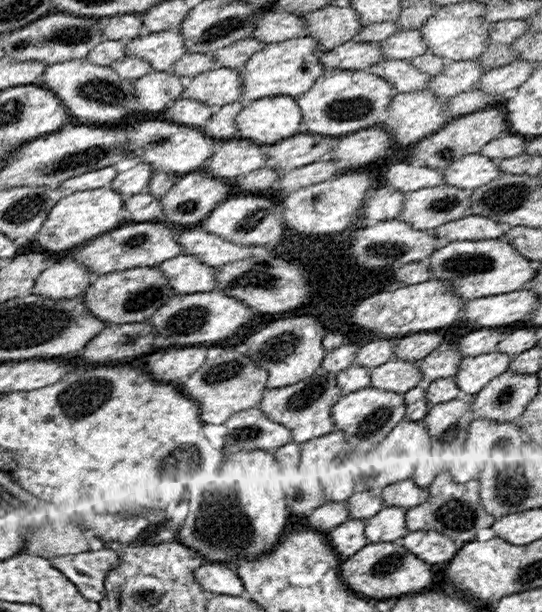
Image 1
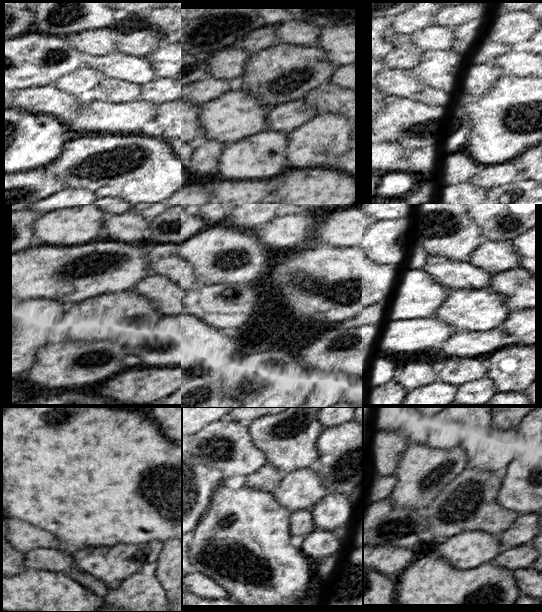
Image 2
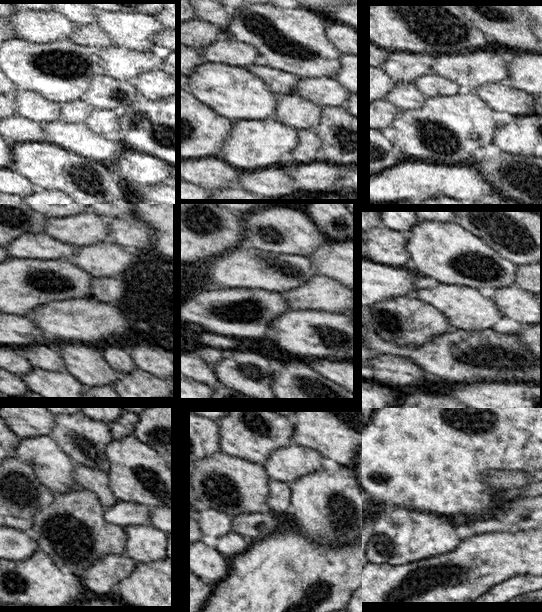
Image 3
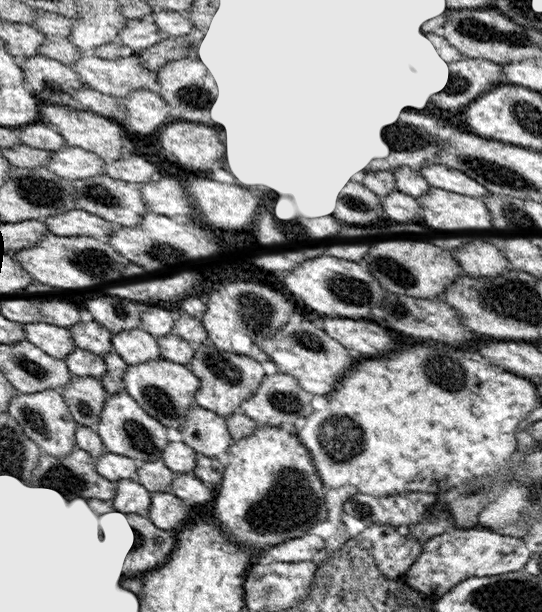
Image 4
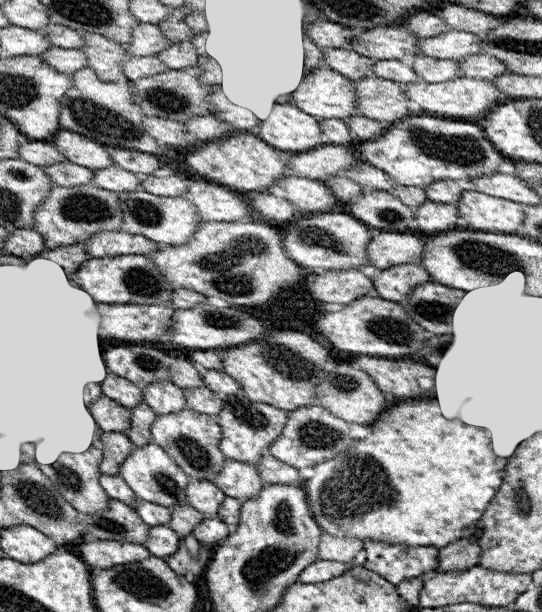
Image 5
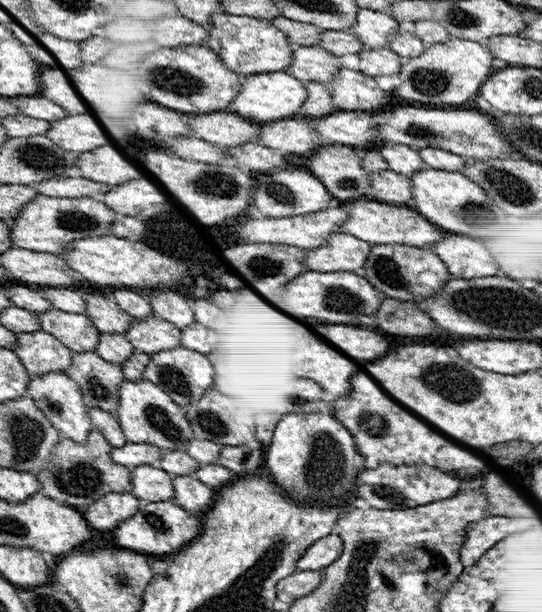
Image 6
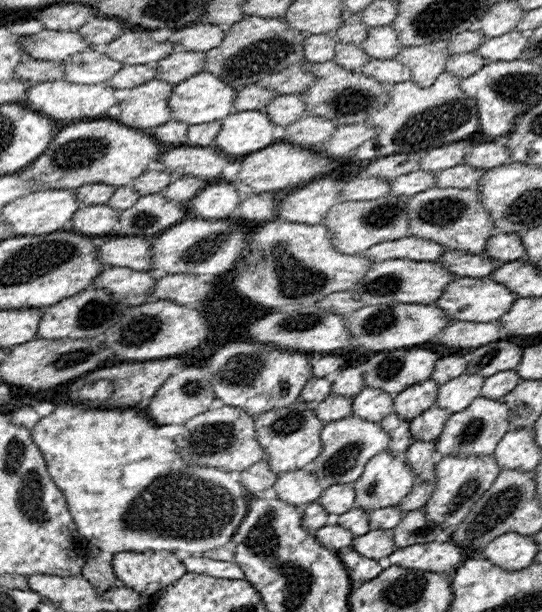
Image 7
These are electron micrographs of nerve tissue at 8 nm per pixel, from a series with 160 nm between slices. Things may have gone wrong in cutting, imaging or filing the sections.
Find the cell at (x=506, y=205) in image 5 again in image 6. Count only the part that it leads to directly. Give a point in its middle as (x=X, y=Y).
(x=450, y=201)

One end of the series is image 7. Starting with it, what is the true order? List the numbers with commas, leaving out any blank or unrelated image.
7, 5, 2, 4, 1, 6, 3

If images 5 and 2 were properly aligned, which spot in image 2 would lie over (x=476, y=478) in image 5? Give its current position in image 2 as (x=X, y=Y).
(x=46, y=489)

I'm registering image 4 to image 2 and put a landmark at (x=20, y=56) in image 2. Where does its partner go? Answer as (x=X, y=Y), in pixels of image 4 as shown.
(x=512, y=33)

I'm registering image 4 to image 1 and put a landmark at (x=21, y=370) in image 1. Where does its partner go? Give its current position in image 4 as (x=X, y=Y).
(x=506, y=344)

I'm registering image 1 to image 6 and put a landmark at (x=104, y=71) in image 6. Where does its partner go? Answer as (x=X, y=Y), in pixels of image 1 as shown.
(x=439, y=89)

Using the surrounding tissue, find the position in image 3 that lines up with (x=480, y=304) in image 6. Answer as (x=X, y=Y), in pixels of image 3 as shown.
(x=491, y=357)

